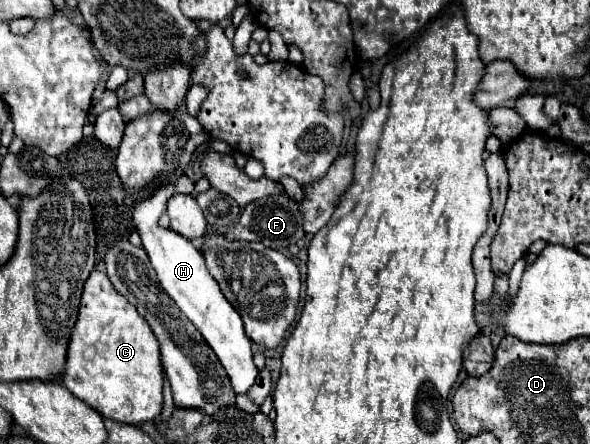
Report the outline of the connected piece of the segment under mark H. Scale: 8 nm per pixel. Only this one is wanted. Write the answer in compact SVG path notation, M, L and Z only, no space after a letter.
M180 175L174 181L162 183L158 189L154 189L150 197L132 203L132 223L142 239L142 249L148 253L162 289L170 295L170 299L178 305L178 309L190 319L190 323L194 323L194 327L206 339L210 349L214 349L218 361L222 363L222 367L226 369L232 381L234 391L246 393L258 377L258 367L254 365L252 343L250 343L250 337L244 333L240 315L220 293L220 287L216 279L208 273L200 251L176 231L164 229L158 225L158 219L162 217L162 213L166 213L168 199L178 191L192 191L192 189L194 189L194 183L186 175Z

